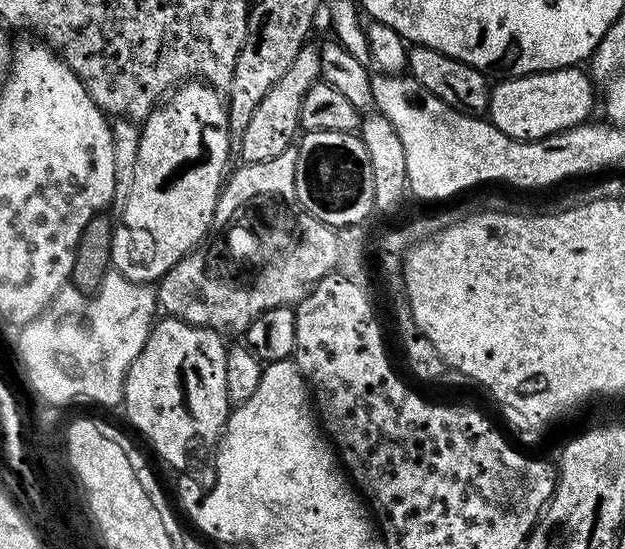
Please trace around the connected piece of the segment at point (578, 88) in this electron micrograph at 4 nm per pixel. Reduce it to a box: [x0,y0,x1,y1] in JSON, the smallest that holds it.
[490,70,593,142]

